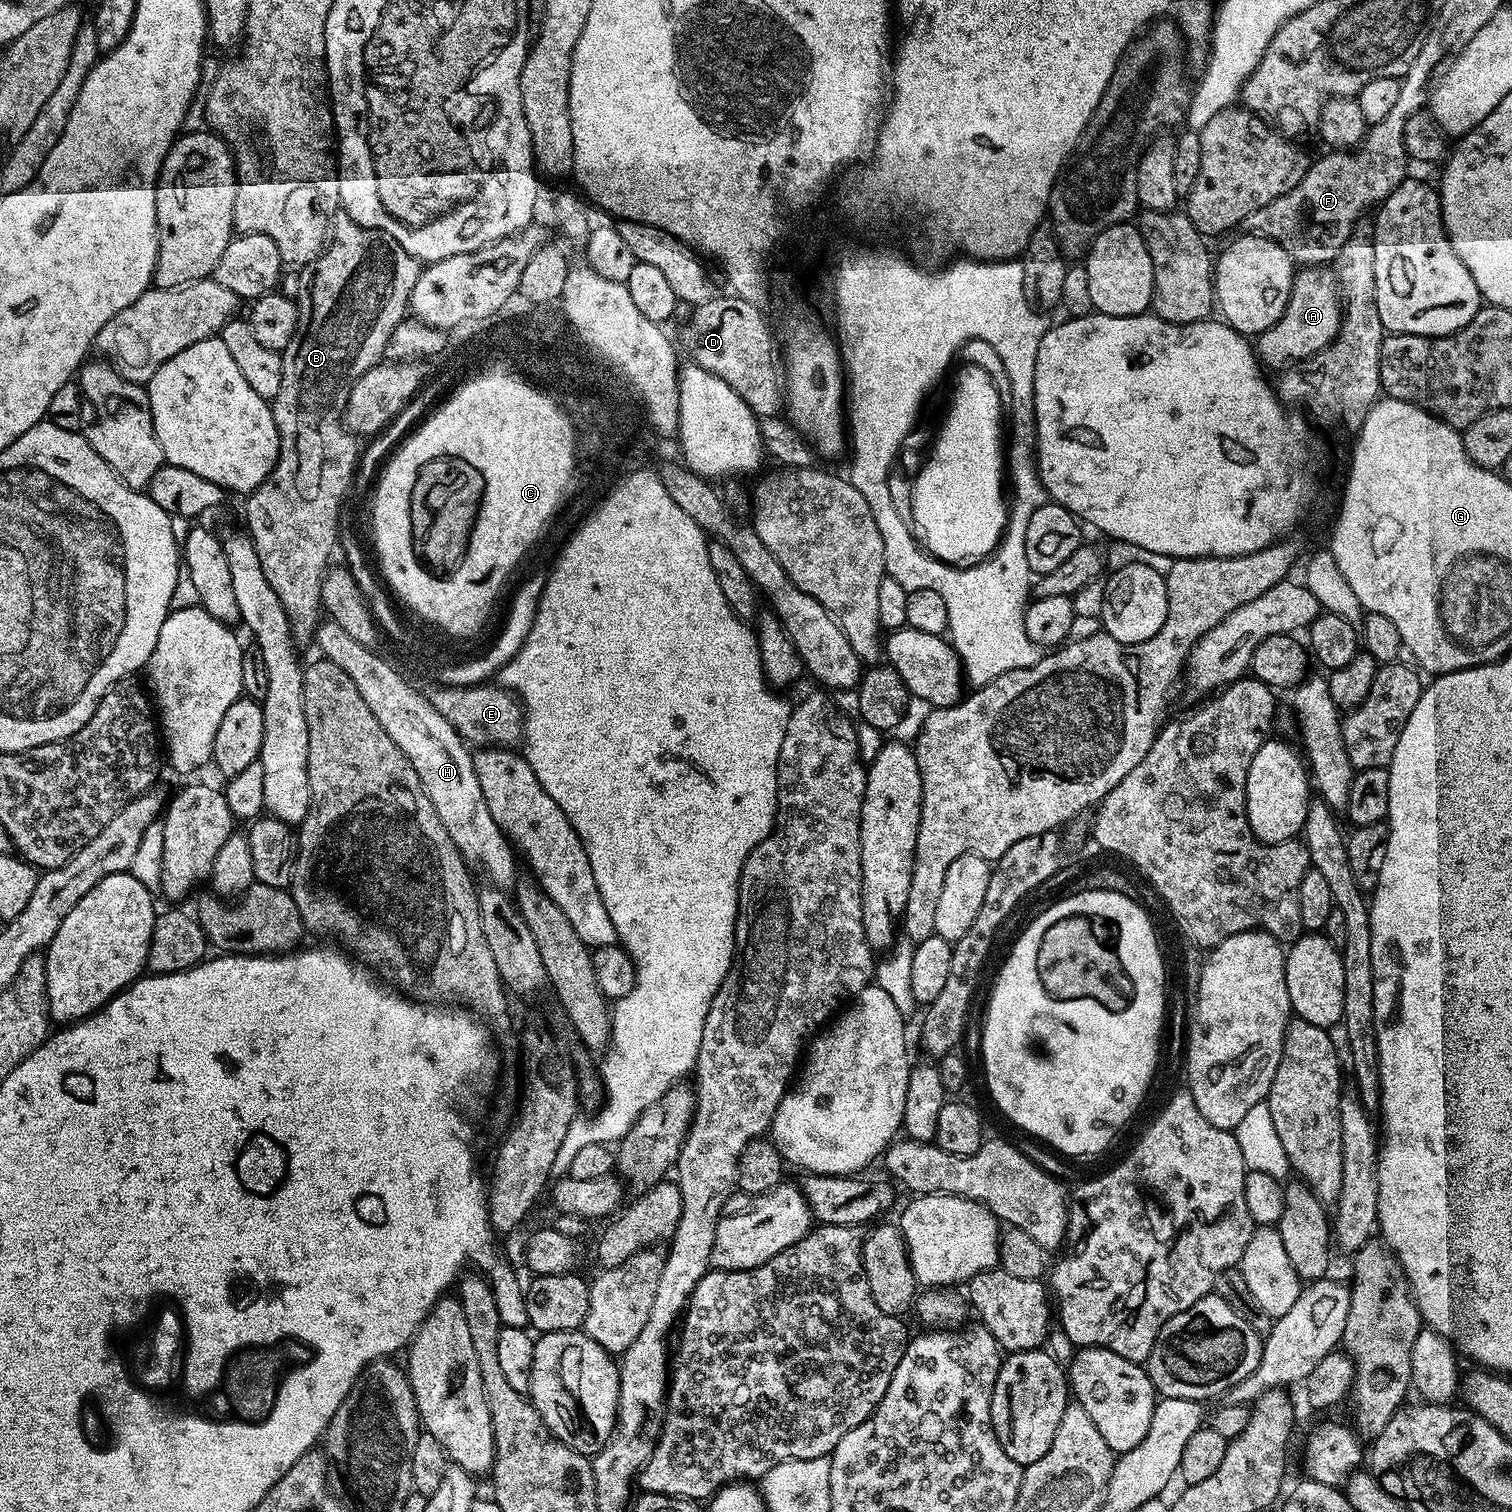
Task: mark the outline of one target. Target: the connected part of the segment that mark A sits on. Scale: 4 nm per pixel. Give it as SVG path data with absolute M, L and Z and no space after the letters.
M1304 266L1292 280L1292 293L1282 318L1255 337L1254 351L1265 369L1283 369L1291 356L1307 358L1328 347L1335 340L1339 329L1340 291L1336 288L1336 277L1327 267Z

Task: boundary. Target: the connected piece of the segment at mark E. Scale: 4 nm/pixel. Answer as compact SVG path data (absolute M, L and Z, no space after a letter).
M485 682L463 688L436 686L433 692L427 693L427 698L434 706L434 710L438 710L438 714L442 714L442 718L446 718L446 722L450 722L450 726L454 726L454 730L469 745L512 746L515 745L515 740L517 743L521 739L524 730L524 710L521 701L516 693L499 687L495 683Z

